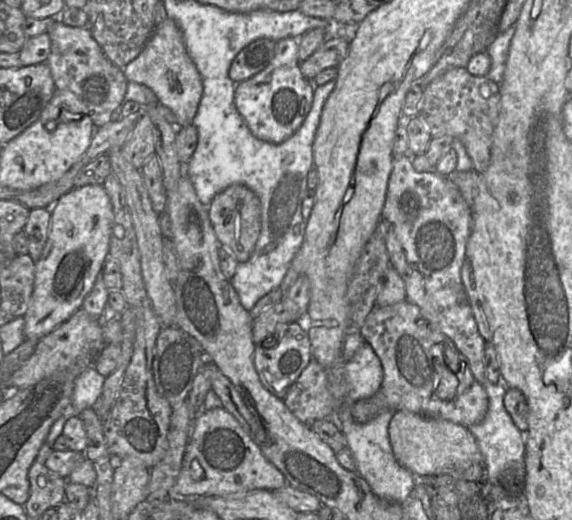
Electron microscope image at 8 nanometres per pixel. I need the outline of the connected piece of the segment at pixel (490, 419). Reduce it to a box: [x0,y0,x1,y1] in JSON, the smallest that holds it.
[468,376,525,484]

